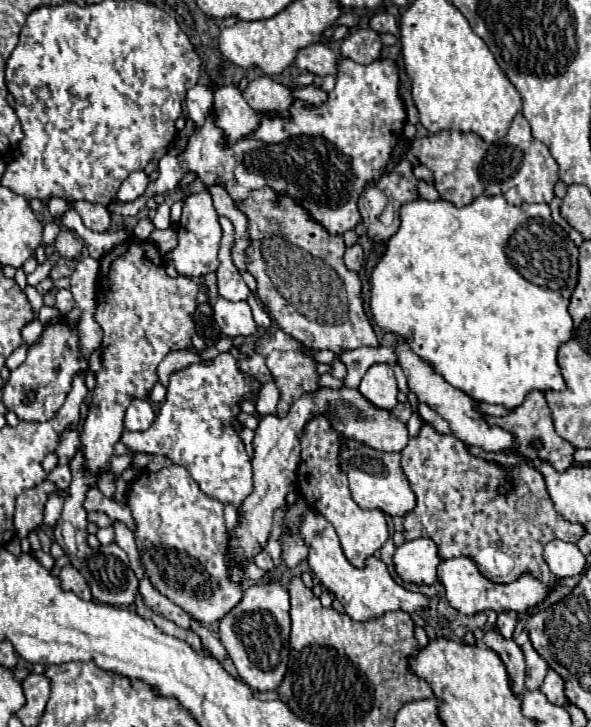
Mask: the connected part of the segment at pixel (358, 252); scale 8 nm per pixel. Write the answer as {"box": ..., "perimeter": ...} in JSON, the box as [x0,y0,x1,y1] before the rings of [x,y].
{"box":[345,244,363,272],"perimeter":[[[359,244],[351,246],[345,250],[345,266],[353,272],[359,272],[361,270],[361,264],[363,264],[363,250]]]}

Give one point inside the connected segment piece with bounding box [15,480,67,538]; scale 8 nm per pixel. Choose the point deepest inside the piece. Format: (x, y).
(29, 513)

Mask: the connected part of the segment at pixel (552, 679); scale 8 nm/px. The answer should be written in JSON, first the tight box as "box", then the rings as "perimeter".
{"box":[541,670,567,706],"perimeter":[[[549,670],[547,678],[545,678],[543,686],[541,686],[541,692],[547,696],[549,702],[563,706],[563,704],[567,704],[567,696],[565,696],[565,686],[563,684],[565,684],[563,678],[555,670]]]}

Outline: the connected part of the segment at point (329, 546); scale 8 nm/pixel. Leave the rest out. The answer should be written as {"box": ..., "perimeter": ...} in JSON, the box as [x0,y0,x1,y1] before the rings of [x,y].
{"box":[301,512,431,622],"perimeter":[[[307,512],[303,516],[303,522],[301,522],[301,536],[305,538],[307,546],[309,546],[309,566],[315,574],[315,578],[335,594],[335,598],[343,604],[345,612],[357,620],[357,622],[367,622],[371,618],[379,618],[387,612],[393,612],[393,610],[403,610],[403,612],[417,612],[421,608],[427,608],[431,598],[425,596],[425,594],[419,594],[419,592],[411,592],[411,590],[405,590],[403,586],[399,586],[393,576],[389,574],[387,570],[387,564],[377,558],[377,556],[371,556],[367,560],[367,566],[363,570],[355,568],[343,554],[341,550],[341,544],[339,544],[339,538],[337,538],[337,532],[335,528],[317,512]]]}

